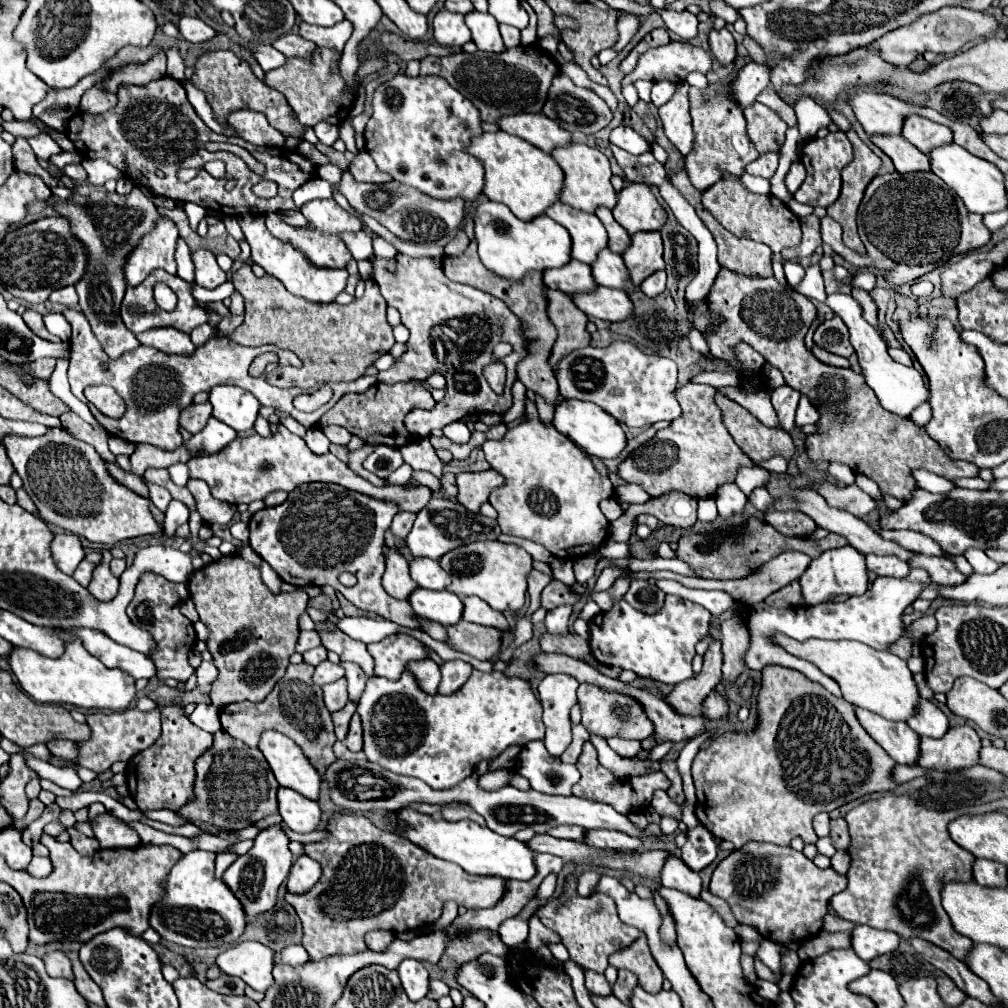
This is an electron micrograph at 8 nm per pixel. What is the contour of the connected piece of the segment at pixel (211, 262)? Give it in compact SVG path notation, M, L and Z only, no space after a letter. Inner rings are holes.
M204 252L204 258L202 258L202 288L214 290L222 282L226 282L226 274L216 266L214 254Z

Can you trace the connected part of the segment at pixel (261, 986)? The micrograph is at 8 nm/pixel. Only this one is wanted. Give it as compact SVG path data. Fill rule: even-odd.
M246 940L224 950L216 958L216 964L224 974L238 976L254 990L266 992L266 988L272 986L274 982L272 980L272 958L274 958L274 952L268 946Z

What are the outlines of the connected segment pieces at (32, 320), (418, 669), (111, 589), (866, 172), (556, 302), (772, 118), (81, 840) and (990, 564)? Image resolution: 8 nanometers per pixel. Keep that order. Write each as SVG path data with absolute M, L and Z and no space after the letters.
M26 310L26 312L22 314L22 318L24 318L24 322L28 324L28 328L30 328L36 336L46 338L46 340L50 340L50 342L60 342L58 336L52 336L52 334L46 330L46 326L44 326L44 322L42 322L42 314L38 314L36 310Z
M426 658L422 662L410 662L410 670L416 676L416 680L422 684L422 690L428 694L436 694L438 692L438 684L440 684L440 668L434 660Z
M104 550L102 558L104 558L102 564L98 564L96 570L94 570L94 578L88 586L88 592L100 602L110 602L118 592L118 578L112 576L112 572L108 568L108 564L112 560L112 554L108 550Z
M850 130L846 136L848 136L848 140L852 142L854 158L852 158L852 162L842 170L842 192L840 192L840 198L838 198L832 206L828 206L826 210L828 210L828 216L834 218L834 220L842 226L842 230L844 230L844 244L846 244L848 248L852 248L854 252L860 254L860 252L864 252L864 244L862 244L862 240L860 240L860 236L858 236L858 230L856 230L856 212L858 212L860 200L862 200L862 196L864 196L864 188L866 188L866 186L870 184L870 180L878 174L880 158L856 136L854 130Z
M548 290L548 318L558 330L558 338L552 346L548 364L556 374L556 364L576 348L590 344L590 334L586 332L588 316L576 308L572 298L560 290Z
M754 102L744 110L748 122L748 136L758 152L778 152L784 144L787 124L768 106Z
M74 826L66 828L66 832L70 834L70 844L72 844L82 856L92 856L92 854L100 848L100 844L96 844L96 838L84 836L84 834L78 832Z
M968 548L963 555L972 568L974 568L974 572L978 572L978 574L992 574L992 572L996 572L1000 568L1000 564L994 562L994 560L990 560L982 550Z

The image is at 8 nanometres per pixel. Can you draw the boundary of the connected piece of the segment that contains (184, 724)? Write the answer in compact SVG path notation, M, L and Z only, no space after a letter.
M180 706L162 708L162 736L148 750L136 754L126 766L126 782L130 796L140 810L178 810L192 798L192 788L196 780L194 762L212 746L212 734L196 728L184 714Z

